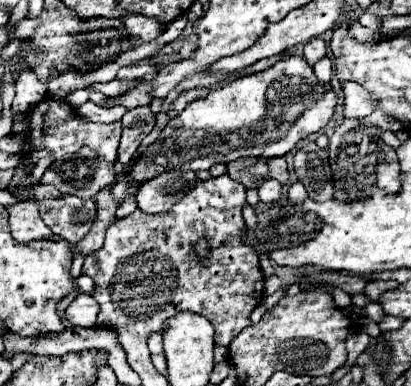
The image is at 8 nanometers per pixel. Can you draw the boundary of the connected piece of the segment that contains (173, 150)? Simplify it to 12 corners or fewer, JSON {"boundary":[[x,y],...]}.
{"boundary":[[303,57],[213,89],[111,187],[115,217],[165,171],[287,155],[337,95]]}

